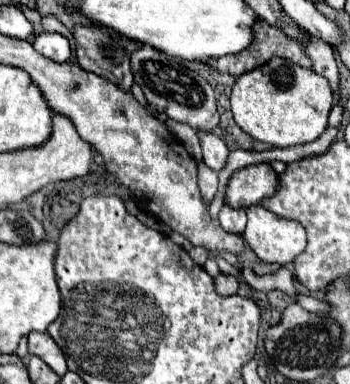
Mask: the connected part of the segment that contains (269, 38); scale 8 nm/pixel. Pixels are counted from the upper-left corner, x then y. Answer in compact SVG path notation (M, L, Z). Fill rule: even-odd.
M263 20L255 24L255 40L247 50L239 54L231 54L227 58L213 60L213 68L223 74L239 76L253 68L263 66L273 56L281 56L299 62L303 68L311 68L311 60L303 54L303 50L299 50L299 46L291 42L291 38L287 38L281 30L267 26Z

